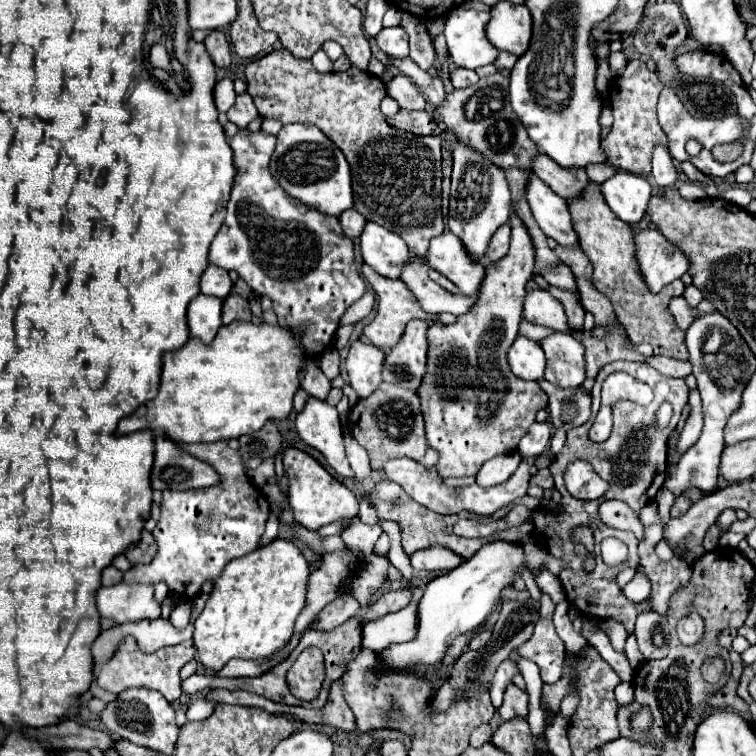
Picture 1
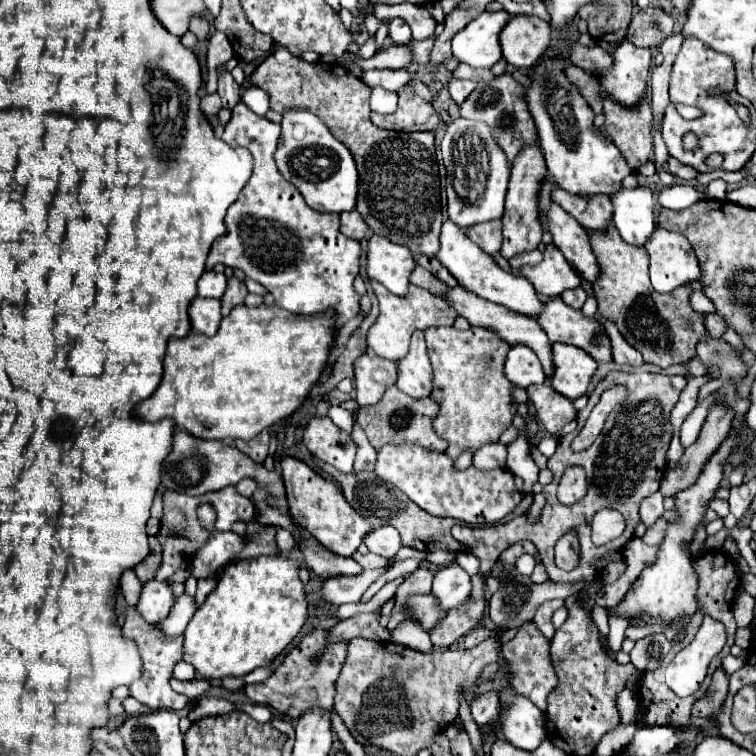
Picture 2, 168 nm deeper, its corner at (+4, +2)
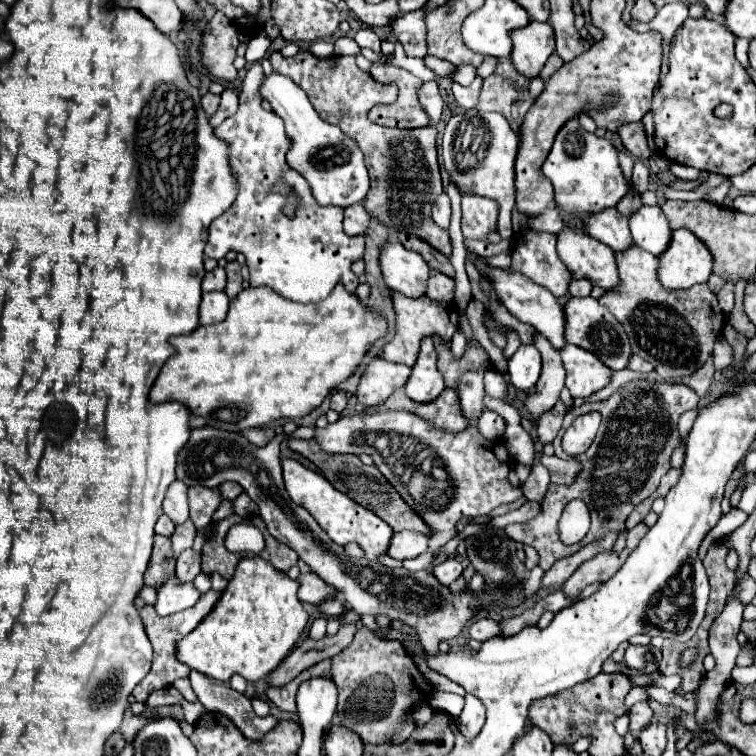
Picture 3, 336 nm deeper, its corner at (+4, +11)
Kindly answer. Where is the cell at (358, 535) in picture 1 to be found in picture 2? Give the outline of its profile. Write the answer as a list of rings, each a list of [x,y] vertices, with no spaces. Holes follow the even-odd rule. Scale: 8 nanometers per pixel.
[[[383,526],[383,528],[377,528],[377,530],[371,530],[367,534],[367,538],[363,540],[365,546],[383,556],[383,558],[391,558],[397,554],[397,550],[401,548],[401,538],[399,538],[399,532],[393,528],[393,526]]]

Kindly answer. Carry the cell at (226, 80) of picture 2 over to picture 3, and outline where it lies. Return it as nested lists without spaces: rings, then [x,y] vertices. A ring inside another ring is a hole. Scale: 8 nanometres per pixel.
[[[215,13],[211,21],[207,21],[201,33],[201,61],[203,67],[211,73],[213,79],[231,83],[237,77],[237,69],[233,67],[235,49],[239,45],[235,25],[223,15]]]

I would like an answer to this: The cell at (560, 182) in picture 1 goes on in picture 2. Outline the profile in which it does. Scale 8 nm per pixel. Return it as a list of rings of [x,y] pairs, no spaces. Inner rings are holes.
[[[553,184],[551,200],[589,230],[605,230],[613,214],[611,200],[605,194],[595,194],[595,198],[579,198],[579,194],[567,194]]]

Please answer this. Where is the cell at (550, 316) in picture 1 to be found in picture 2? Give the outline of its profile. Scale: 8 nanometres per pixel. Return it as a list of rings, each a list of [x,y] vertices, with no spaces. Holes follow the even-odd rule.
[[[561,298],[543,302],[543,310],[537,316],[539,326],[547,332],[551,342],[573,344],[583,348],[597,362],[611,360],[609,336],[595,318],[585,318],[581,310],[565,306]]]

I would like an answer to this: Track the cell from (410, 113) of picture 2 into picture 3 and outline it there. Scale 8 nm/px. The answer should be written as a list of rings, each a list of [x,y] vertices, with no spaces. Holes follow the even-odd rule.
[[[371,65],[371,75],[379,81],[393,81],[399,87],[399,97],[397,101],[389,107],[373,107],[369,111],[369,119],[377,125],[383,127],[399,127],[399,129],[417,129],[427,125],[427,115],[423,113],[419,99],[417,99],[417,89],[421,87],[421,79],[411,75],[405,69],[393,67],[393,65]]]

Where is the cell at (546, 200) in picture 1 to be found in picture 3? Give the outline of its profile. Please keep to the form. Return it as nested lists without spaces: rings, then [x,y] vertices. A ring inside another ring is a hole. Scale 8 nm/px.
[[[565,227],[559,233],[557,253],[571,271],[573,279],[587,279],[605,291],[619,287],[619,273],[613,249],[601,241]]]

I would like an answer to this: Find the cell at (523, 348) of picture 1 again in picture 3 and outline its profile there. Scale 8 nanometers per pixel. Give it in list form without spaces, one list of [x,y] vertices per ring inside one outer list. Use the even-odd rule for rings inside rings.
[[[521,345],[509,359],[509,381],[519,391],[535,387],[541,373],[541,355],[533,345]]]

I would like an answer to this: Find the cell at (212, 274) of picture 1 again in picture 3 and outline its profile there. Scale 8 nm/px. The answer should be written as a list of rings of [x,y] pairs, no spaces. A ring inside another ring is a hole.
[[[215,267],[213,271],[205,273],[203,279],[203,291],[223,291],[225,289],[225,269]]]

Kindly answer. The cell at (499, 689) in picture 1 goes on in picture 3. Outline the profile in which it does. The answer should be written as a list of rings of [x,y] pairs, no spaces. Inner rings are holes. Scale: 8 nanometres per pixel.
[[[465,695],[465,709],[459,715],[459,731],[465,735],[467,741],[473,741],[483,727],[485,721],[485,709],[483,703],[477,701],[473,695]]]

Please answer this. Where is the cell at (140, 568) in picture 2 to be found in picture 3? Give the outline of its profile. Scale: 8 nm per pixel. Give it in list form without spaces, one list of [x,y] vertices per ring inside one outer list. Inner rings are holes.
[[[155,535],[153,555],[145,571],[145,585],[159,587],[163,585],[163,581],[169,581],[173,575],[175,575],[175,555],[171,549],[171,539]]]

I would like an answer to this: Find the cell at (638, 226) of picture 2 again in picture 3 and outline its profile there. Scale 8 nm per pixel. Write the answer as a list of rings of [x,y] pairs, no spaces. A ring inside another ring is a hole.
[[[643,205],[637,213],[629,217],[629,227],[635,245],[649,251],[651,255],[659,257],[663,251],[667,251],[667,245],[671,243],[671,227],[667,217],[663,215],[661,207],[649,207]]]

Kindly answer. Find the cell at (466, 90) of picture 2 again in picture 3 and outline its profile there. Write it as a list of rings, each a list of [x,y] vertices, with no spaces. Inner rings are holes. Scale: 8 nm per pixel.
[[[477,77],[469,87],[463,87],[463,85],[457,85],[453,83],[453,95],[455,95],[455,101],[465,109],[475,109],[477,107],[477,101],[479,101],[479,93],[481,93],[481,79]]]

